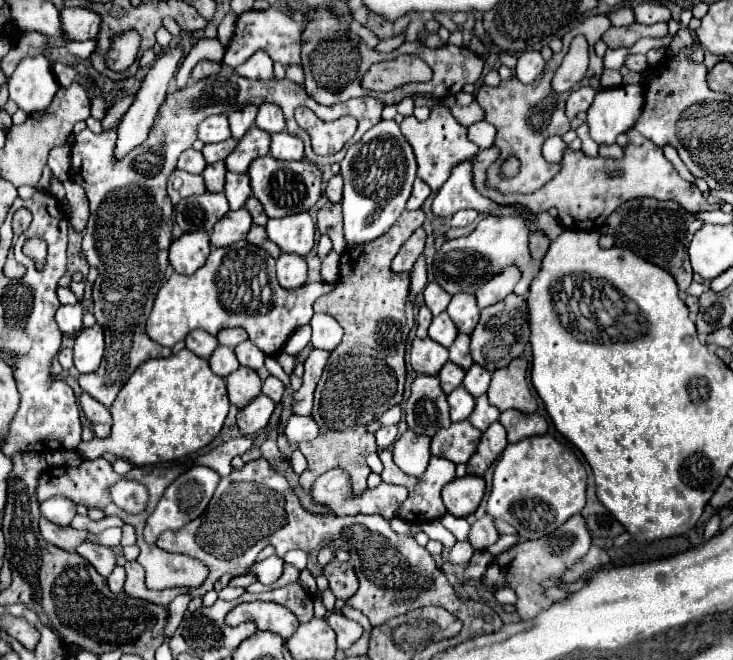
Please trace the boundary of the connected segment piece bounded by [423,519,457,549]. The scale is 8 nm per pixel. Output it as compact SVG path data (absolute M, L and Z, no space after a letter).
M433 519L433 521L423 523L423 531L429 535L429 539L441 541L445 549L451 549L451 547L457 543L457 539L439 523L439 519Z

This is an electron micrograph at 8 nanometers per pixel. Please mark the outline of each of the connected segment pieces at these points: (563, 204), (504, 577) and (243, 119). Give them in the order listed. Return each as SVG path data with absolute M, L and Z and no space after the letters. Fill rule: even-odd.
M635 129L629 131L629 139L631 143L625 147L625 157L623 159L605 159L605 157L587 157L583 151L573 151L573 149L565 149L563 159L561 159L561 169L559 173L541 189L533 191L533 193L501 193L493 187L487 187L487 169L491 163L497 161L499 157L499 149L489 147L477 153L477 157L473 159L473 181L475 181L475 189L483 195L489 197L491 201L497 201L499 205L503 203L521 203L525 207L529 207L533 213L543 213L551 207L559 209L559 221L567 227L567 229L581 229L581 231L595 231L601 229L603 223L607 221L607 217L625 201L629 199L637 199L637 197L655 197L661 201L677 201L679 205L683 205L687 211L697 213L697 211L709 211L709 209L717 209L715 205L709 205L707 199L703 197L703 193L687 183L685 179L679 177L679 173L675 171L675 167L665 159L663 149L657 147L653 141L641 137ZM613 171L621 171L621 175L611 177Z
M577 513L563 527L555 529L555 533L535 539L535 541L519 543L519 545L511 547L509 551L501 553L499 557L495 557L491 561L487 573L481 577L481 583L485 587L489 587L491 591L505 587L505 585L513 587L517 593L515 609L517 609L519 617L531 619L551 605L551 601L543 595L541 581L543 579L559 579L565 569L569 569L577 559L581 559L589 551L589 547L591 547L591 535L587 533L587 525L583 521L583 515Z
M245 105L243 109L231 113L231 115L229 115L231 137L233 137L233 139L241 139L241 137L249 131L249 127L253 125L255 115L257 115L257 107L255 107L255 105Z

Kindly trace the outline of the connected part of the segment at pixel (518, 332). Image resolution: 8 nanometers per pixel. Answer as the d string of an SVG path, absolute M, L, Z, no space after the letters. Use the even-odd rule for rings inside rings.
M515 293L507 295L505 301L499 301L497 305L491 305L481 311L481 319L471 333L471 357L477 365L481 365L487 371L497 371L509 361L517 359L525 345L529 343L529 311L527 301Z

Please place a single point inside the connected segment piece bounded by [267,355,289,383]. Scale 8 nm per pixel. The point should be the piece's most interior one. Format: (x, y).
(273, 367)

